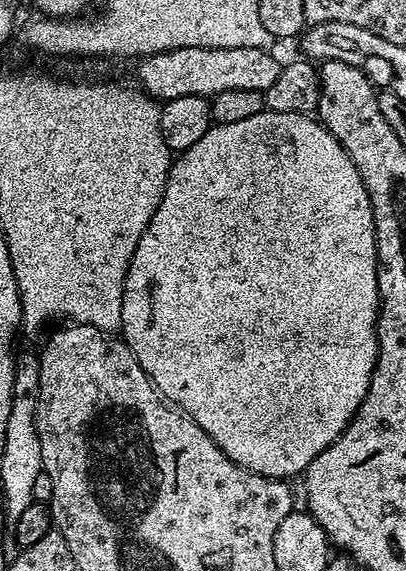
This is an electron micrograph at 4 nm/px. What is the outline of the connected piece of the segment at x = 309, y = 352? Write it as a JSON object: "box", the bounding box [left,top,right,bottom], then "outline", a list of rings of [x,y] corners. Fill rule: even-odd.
{"box":[119,111,380,479],"outline":[[[265,111],[258,115],[250,115],[250,119],[241,119],[238,123],[213,124],[206,131],[206,135],[202,135],[202,139],[198,139],[198,143],[194,143],[194,147],[184,150],[173,160],[162,199],[158,203],[146,231],[142,231],[142,239],[138,239],[138,247],[134,247],[134,255],[128,264],[124,290],[122,291],[122,319],[120,320],[119,332],[122,334],[122,339],[130,347],[130,351],[134,351],[134,359],[138,359],[142,371],[146,371],[146,375],[152,380],[161,397],[168,404],[175,405],[181,413],[186,414],[190,419],[194,419],[194,423],[198,423],[198,427],[202,427],[202,431],[206,431],[206,435],[210,435],[210,439],[214,439],[214,443],[218,443],[218,447],[222,447],[224,454],[234,464],[241,465],[244,469],[254,471],[263,477],[292,479],[295,473],[296,476],[303,474],[304,470],[310,467],[310,463],[314,463],[314,459],[318,459],[318,455],[322,455],[322,451],[326,451],[326,447],[330,447],[330,443],[334,443],[340,438],[344,428],[352,422],[352,417],[358,411],[362,399],[366,399],[366,391],[370,387],[370,379],[374,375],[374,367],[376,366],[376,350],[378,348],[376,344],[376,317],[379,314],[380,292],[378,291],[378,275],[376,274],[376,228],[374,227],[372,204],[368,198],[366,187],[362,183],[362,175],[358,175],[358,167],[354,167],[354,163],[350,159],[350,155],[346,155],[342,143],[338,143],[336,136],[325,125],[320,124],[315,116],[307,113]]]}

